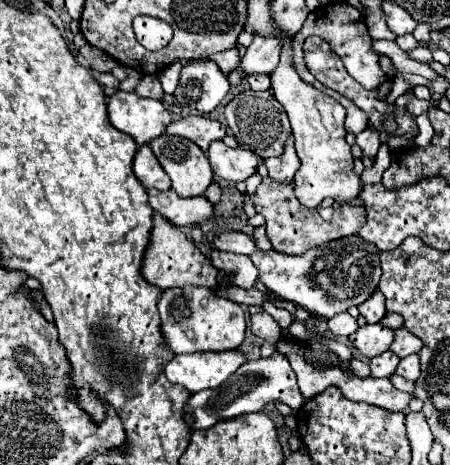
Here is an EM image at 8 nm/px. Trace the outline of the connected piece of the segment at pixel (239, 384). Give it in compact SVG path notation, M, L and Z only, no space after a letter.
M275 352L269 358L245 362L235 372L235 376L227 380L227 384L221 384L219 388L211 388L207 392L197 392L195 396L191 396L185 408L185 420L193 430L205 430L205 428L211 428L213 422L217 420L229 420L241 414L261 412L267 404L275 404L277 400L283 404L289 404L295 410L303 406L303 396L297 386L297 376L291 370L287 356L283 356L281 352Z

